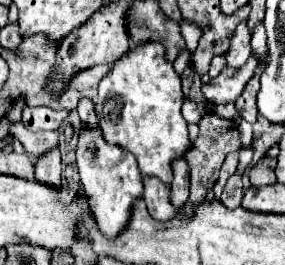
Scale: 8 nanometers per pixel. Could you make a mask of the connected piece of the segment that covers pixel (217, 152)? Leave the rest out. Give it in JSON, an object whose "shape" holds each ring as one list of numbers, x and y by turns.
{"shape":[[206,113,200,119,198,127,200,127,200,135,198,135,196,143,192,145,192,149,186,153,186,159,188,159,188,165,190,165,190,199,188,201,192,201,192,203,198,203,200,197,206,197,208,189,214,187,214,183,218,179,220,167,222,167,226,155,230,151,240,149,238,129,236,129,236,123,234,121,220,119,214,113]]}

